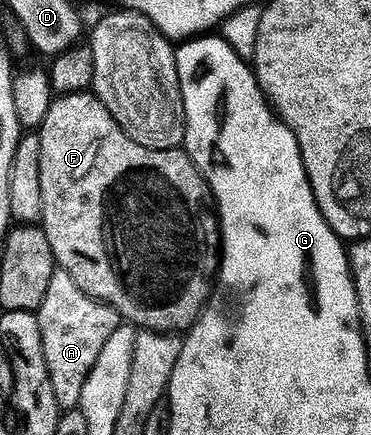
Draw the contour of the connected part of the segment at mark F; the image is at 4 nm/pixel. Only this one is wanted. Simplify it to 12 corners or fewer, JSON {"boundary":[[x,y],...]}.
{"boundary":[[91,91],[38,129],[57,265],[121,321],[187,333],[220,222],[183,147]]}

